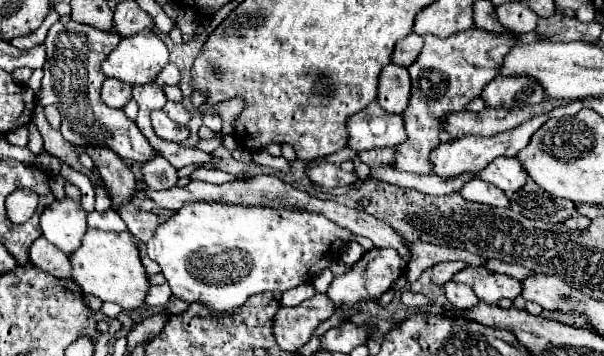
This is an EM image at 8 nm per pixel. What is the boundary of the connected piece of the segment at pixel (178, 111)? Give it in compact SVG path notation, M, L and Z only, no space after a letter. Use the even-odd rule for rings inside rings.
M166 102L164 112L166 112L174 122L180 122L182 126L190 120L190 112L188 112L188 110L184 110L180 102Z

